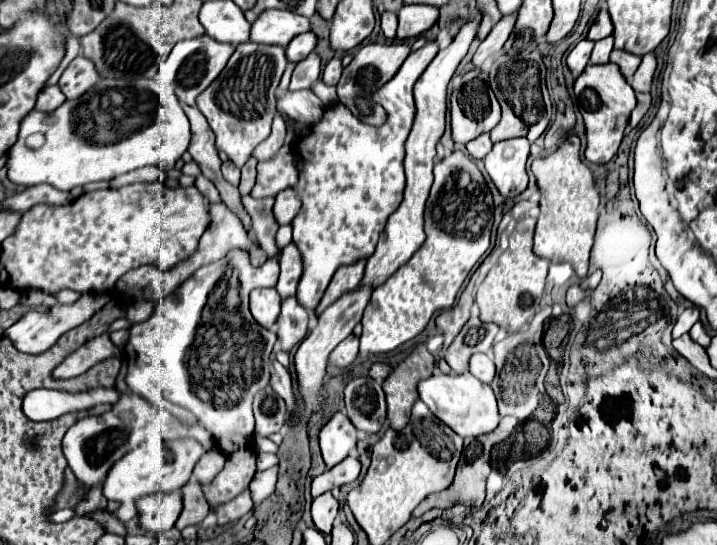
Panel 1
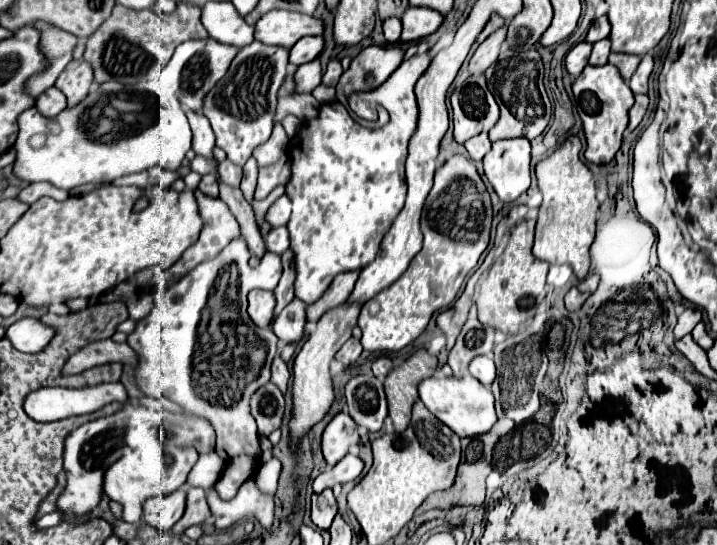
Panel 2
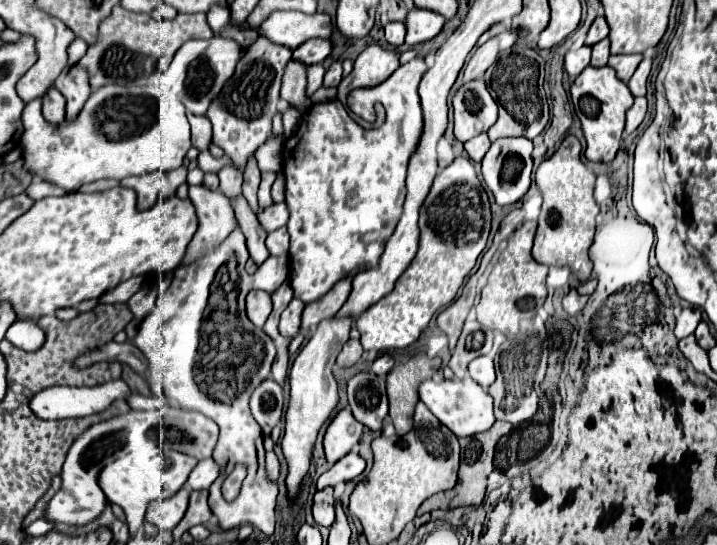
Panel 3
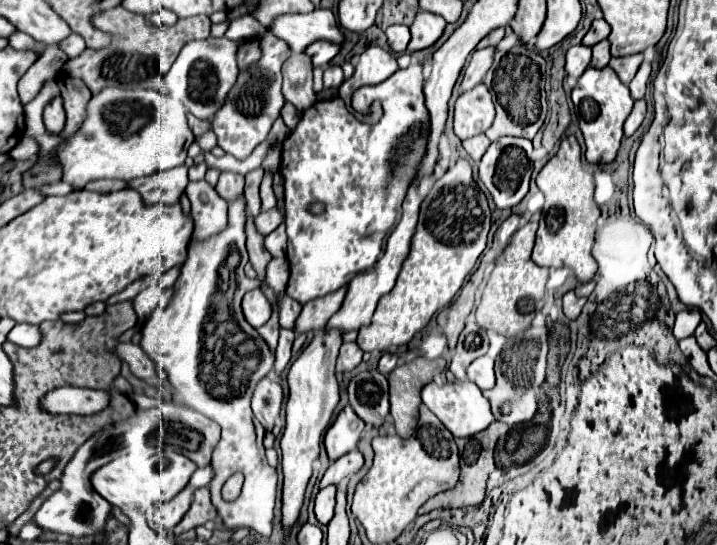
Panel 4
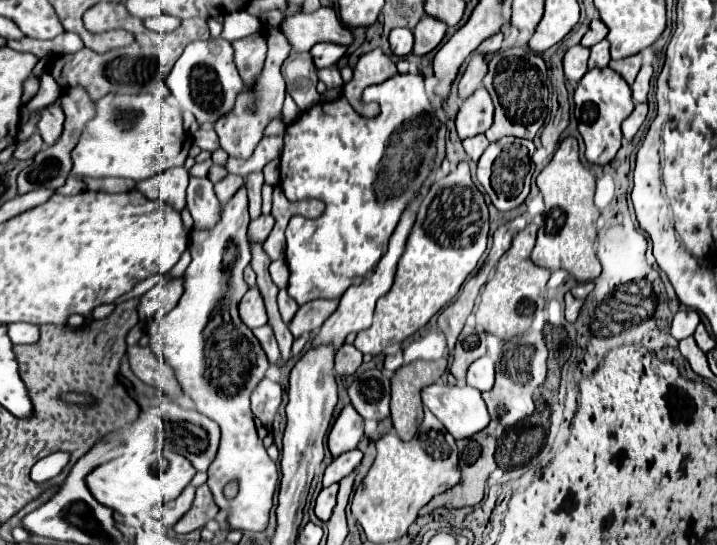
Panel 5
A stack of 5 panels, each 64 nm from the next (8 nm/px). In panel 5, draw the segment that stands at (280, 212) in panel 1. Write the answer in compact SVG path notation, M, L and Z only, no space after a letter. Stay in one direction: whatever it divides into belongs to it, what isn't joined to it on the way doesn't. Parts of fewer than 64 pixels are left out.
M260 216L258 220L252 220L250 226L248 226L248 238L250 238L250 242L262 244L268 238L272 226L274 226L274 218L272 216Z

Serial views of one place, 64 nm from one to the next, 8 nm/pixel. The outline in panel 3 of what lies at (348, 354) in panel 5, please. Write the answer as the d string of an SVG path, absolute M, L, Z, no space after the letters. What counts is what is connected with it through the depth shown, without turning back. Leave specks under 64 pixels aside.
M348 340L348 342L344 344L344 348L342 348L342 352L338 354L336 364L338 364L340 368L350 368L350 366L354 366L354 364L360 360L360 356L362 356L362 346L360 346L360 342L358 342L358 340Z

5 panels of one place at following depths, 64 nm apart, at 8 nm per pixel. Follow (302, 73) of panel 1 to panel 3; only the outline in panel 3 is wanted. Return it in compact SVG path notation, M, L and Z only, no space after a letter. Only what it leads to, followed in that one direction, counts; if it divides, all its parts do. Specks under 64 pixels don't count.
M322 64L308 66L308 96L312 96L323 85L325 72L326 70Z

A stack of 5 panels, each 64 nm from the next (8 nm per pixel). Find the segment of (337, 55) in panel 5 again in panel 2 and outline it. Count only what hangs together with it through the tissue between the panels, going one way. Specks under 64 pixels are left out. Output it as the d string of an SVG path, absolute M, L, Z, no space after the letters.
M304 36L302 40L298 40L292 46L290 62L300 66L300 64L306 64L308 60L320 58L322 52L324 52L324 38L322 36Z

